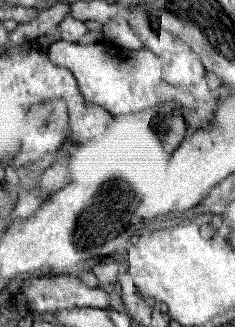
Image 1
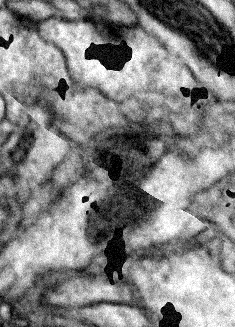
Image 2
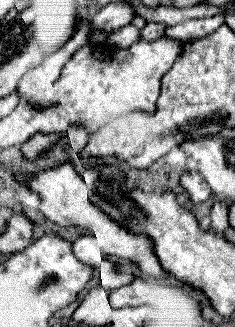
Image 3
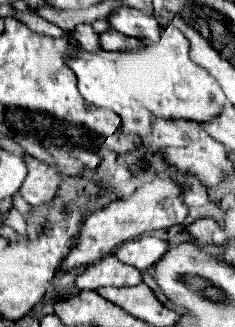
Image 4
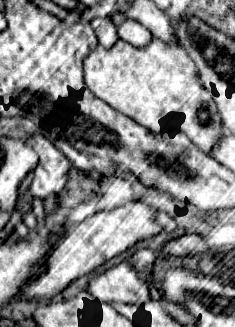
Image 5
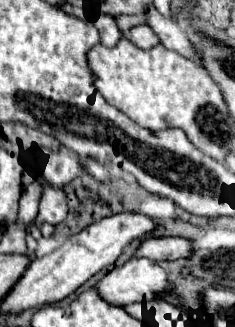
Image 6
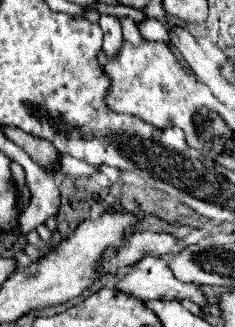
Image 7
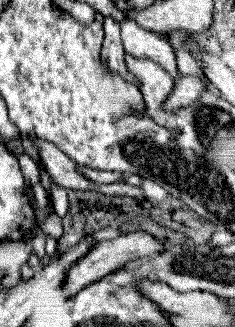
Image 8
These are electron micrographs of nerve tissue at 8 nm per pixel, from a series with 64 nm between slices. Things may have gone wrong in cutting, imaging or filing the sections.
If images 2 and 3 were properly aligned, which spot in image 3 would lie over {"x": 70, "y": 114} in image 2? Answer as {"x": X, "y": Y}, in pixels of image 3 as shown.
{"x": 157, "y": 134}

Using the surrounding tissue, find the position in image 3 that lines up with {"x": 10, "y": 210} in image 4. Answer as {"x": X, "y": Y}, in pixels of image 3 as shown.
{"x": 218, "y": 213}

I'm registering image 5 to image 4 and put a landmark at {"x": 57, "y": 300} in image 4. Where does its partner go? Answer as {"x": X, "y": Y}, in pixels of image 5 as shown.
{"x": 49, "y": 307}

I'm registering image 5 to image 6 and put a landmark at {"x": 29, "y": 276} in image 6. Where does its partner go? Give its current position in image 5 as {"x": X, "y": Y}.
{"x": 26, "y": 276}

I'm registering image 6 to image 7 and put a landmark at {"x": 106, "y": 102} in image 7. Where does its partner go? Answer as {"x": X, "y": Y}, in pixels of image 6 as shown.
{"x": 105, "y": 97}

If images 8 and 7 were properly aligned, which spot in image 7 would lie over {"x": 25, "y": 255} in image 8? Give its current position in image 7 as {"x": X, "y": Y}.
{"x": 21, "y": 253}

